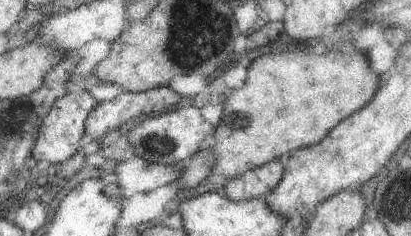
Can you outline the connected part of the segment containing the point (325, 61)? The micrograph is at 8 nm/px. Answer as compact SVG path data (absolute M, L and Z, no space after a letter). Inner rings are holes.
M298 45L296 48L279 47L270 54L255 58L249 64L243 85L231 91L227 97L222 97L223 112L215 125L212 140L179 162L179 177L175 185L179 189L191 189L209 174L235 177L278 158L281 153L291 154L317 143L337 123L369 103L377 91L377 83L379 75L369 69L363 51L329 49L327 53L315 55Z

